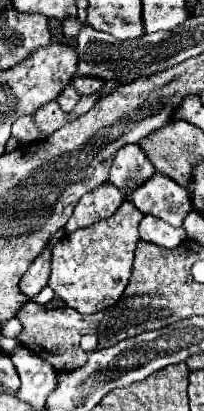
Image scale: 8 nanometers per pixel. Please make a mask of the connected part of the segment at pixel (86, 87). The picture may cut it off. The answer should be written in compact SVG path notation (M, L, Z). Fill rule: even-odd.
M79 76L71 82L71 86L81 94L81 96L89 96L89 94L95 94L101 90L103 86L103 80L99 78L85 78L85 76Z

